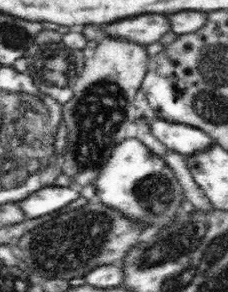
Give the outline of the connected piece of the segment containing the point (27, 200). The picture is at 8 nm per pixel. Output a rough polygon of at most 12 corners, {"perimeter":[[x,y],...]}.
{"perimeter":[[72,187],[29,191],[17,206],[25,218],[56,212],[80,196]]}

